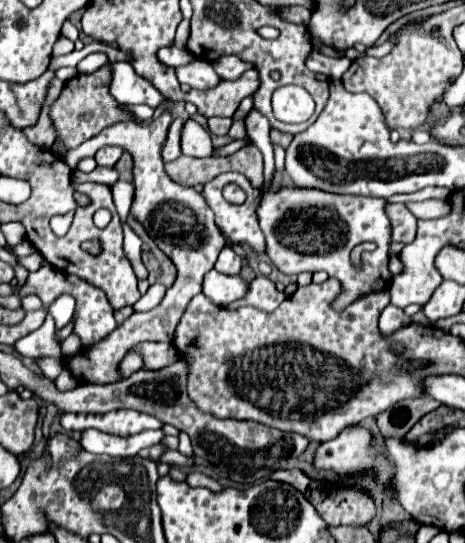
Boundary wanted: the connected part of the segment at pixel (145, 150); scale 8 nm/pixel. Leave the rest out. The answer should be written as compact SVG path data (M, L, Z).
M164 110L160 116L152 118L146 126L136 126L130 122L114 124L100 134L92 136L88 142L82 142L76 148L100 148L100 142L118 144L120 148L128 150L134 156L134 202L130 208L130 216L134 216L154 238L156 246L170 256L170 260L178 268L178 278L172 288L166 290L166 296L162 304L148 312L134 312L124 324L120 324L114 332L110 332L102 342L90 346L84 350L84 354L76 354L68 360L68 366L72 374L88 382L88 384L110 384L118 382L118 362L126 356L126 352L144 340L154 342L170 342L172 334L176 332L176 324L180 324L180 318L184 316L184 308L188 302L202 292L202 278L206 272L210 272L216 264L216 258L220 250L226 246L226 240L222 232L214 224L214 214L206 206L202 194L196 188L180 186L174 182L162 164L160 156L160 144L166 138L168 126L172 122L170 110Z

